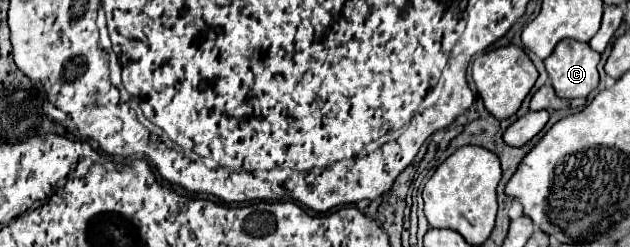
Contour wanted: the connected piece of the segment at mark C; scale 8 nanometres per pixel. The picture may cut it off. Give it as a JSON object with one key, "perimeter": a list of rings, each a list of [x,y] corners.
{"perimeter":[[[563,39],[545,59],[551,85],[561,99],[587,97],[599,85],[599,53],[587,43]]]}

